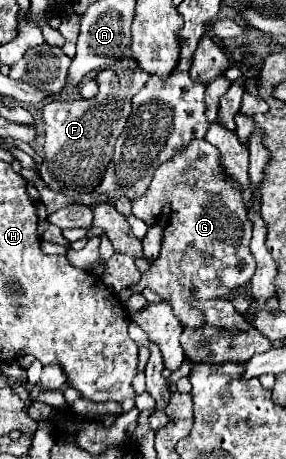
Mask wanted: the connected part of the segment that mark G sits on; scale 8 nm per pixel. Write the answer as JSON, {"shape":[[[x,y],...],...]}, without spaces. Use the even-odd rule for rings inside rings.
{"shape":[[[195,138],[155,170],[147,192],[133,198],[133,212],[141,200],[165,200],[171,208],[171,216],[164,229],[159,258],[153,262],[153,268],[141,276],[141,282],[129,288],[133,292],[151,288],[171,304],[173,314],[185,328],[199,330],[205,326],[205,316],[191,304],[195,300],[227,298],[255,274],[255,258],[249,250],[253,224],[247,216],[241,184],[221,166],[221,152],[205,138]],[[199,160],[213,160],[213,174],[207,170],[209,166],[199,164]]]}

